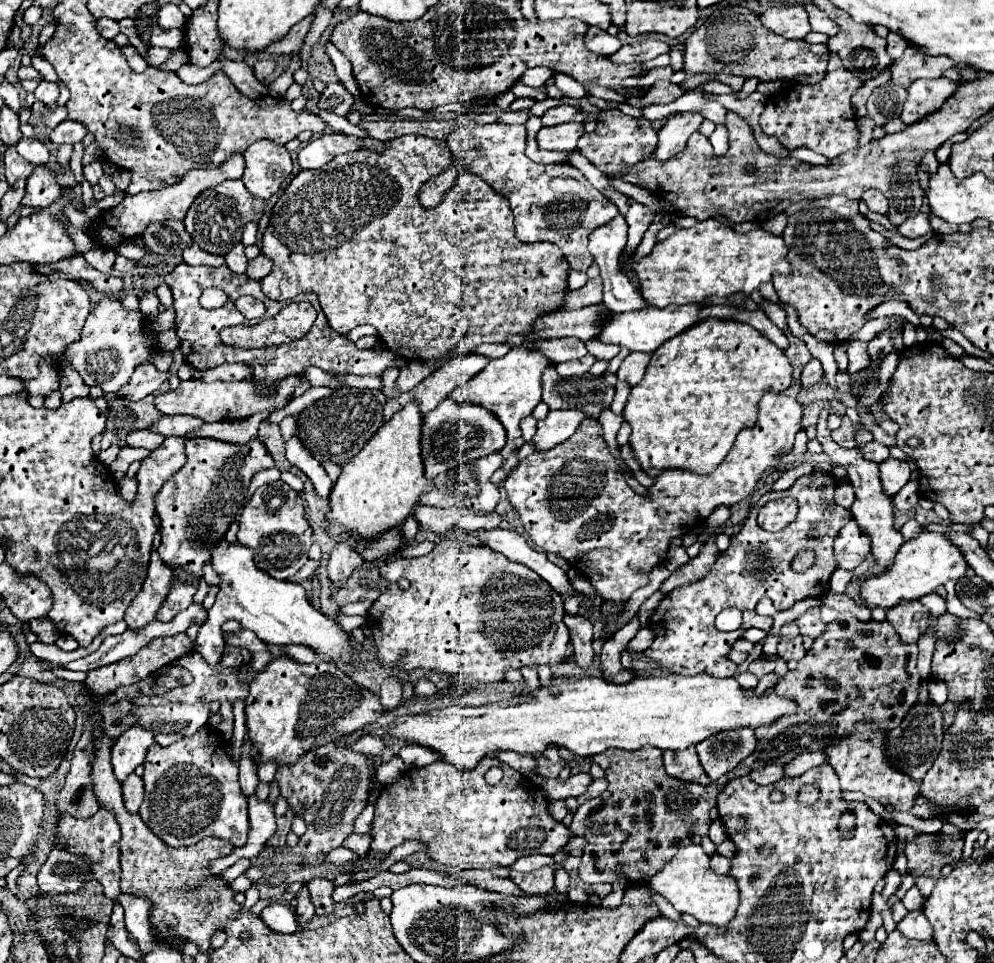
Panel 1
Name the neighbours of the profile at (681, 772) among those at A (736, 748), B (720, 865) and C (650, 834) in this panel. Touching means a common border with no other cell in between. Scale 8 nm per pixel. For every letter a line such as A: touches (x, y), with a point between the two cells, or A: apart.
A: touches (702, 764)
B: apart
C: touches (677, 777)

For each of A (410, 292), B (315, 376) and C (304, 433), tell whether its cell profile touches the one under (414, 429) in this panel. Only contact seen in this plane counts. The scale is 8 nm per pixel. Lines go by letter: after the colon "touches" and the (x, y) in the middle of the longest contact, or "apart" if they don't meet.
A: apart
B: apart
C: touches (363, 445)

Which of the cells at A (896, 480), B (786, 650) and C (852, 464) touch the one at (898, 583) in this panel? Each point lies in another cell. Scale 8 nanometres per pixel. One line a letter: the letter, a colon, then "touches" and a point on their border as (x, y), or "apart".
A: apart
B: apart
C: touches (894, 557)

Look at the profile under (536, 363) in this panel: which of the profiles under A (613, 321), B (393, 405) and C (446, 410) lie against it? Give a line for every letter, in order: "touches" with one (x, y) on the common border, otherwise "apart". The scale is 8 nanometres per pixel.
A: apart
B: touches (470, 378)
C: touches (486, 409)

